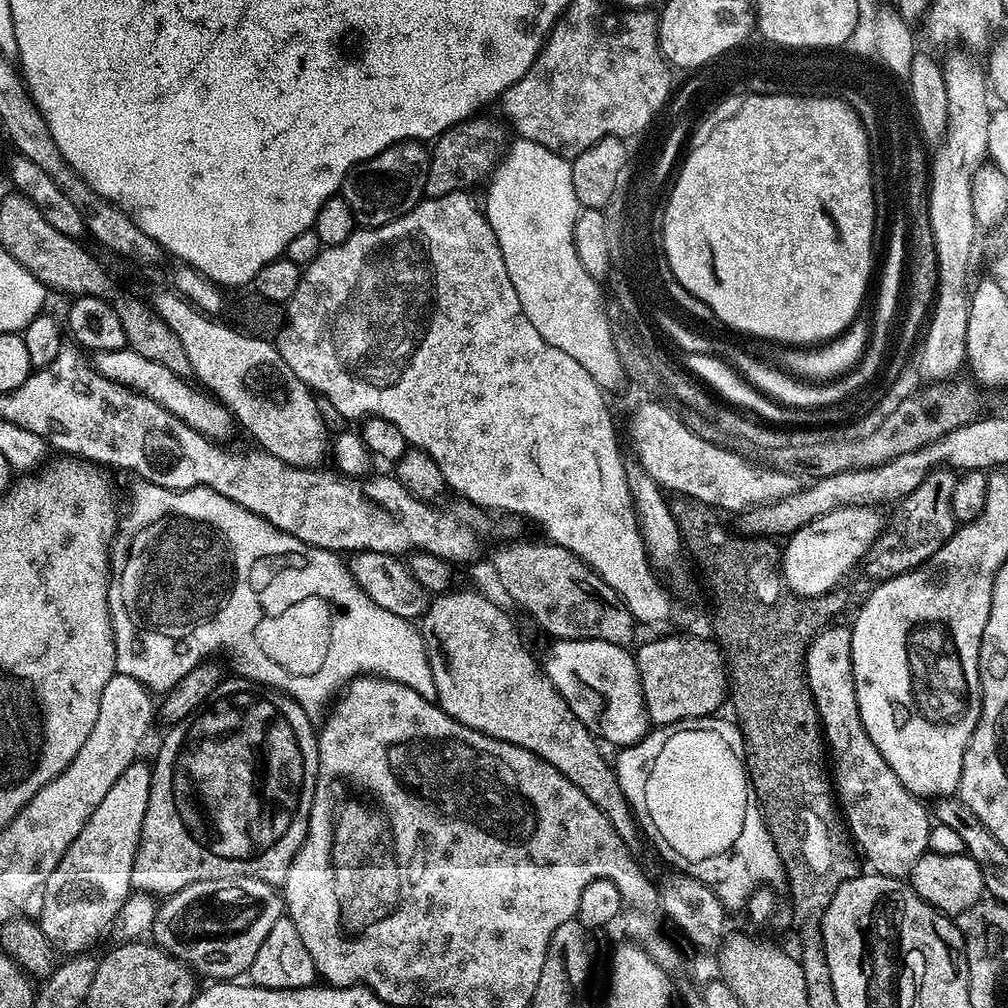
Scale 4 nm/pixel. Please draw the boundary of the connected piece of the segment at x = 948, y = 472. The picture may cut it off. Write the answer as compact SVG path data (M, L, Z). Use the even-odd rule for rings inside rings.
M939 466L929 472L928 477L899 505L896 521L881 533L867 554L868 572L877 581L889 580L898 574L925 564L942 545L956 533L958 521L954 514L954 488L957 473L951 467Z

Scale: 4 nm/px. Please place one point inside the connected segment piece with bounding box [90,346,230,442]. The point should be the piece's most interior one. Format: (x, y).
(123, 366)

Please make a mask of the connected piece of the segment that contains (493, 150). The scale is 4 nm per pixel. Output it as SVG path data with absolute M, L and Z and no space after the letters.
M469 117L462 123L448 128L437 137L429 153L425 195L432 199L446 194L467 191L480 180L484 181L495 171L496 165L507 151L508 137L505 128L496 120Z

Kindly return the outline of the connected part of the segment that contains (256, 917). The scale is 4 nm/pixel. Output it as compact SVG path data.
M245 876L203 880L172 893L157 907L150 936L197 973L212 976L208 978L216 982L228 982L247 973L254 954L266 942L266 934L285 912L283 895L275 884Z

